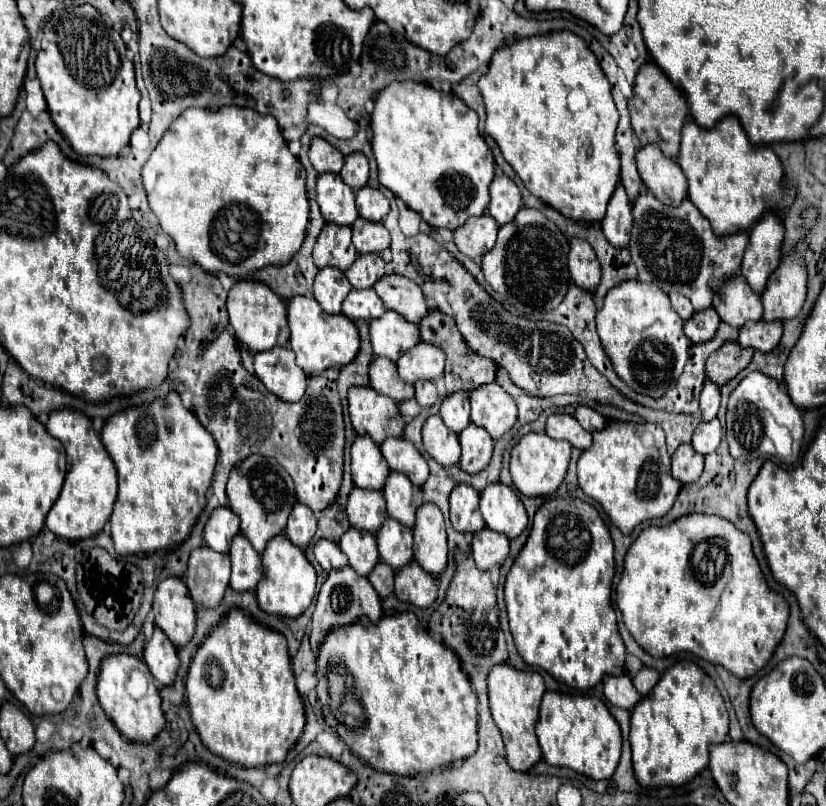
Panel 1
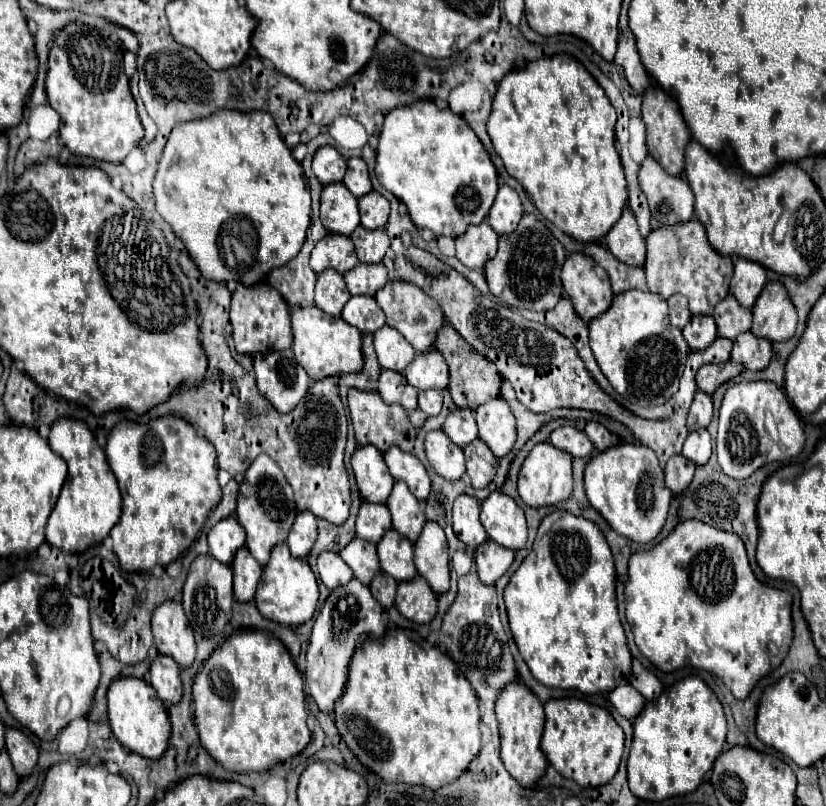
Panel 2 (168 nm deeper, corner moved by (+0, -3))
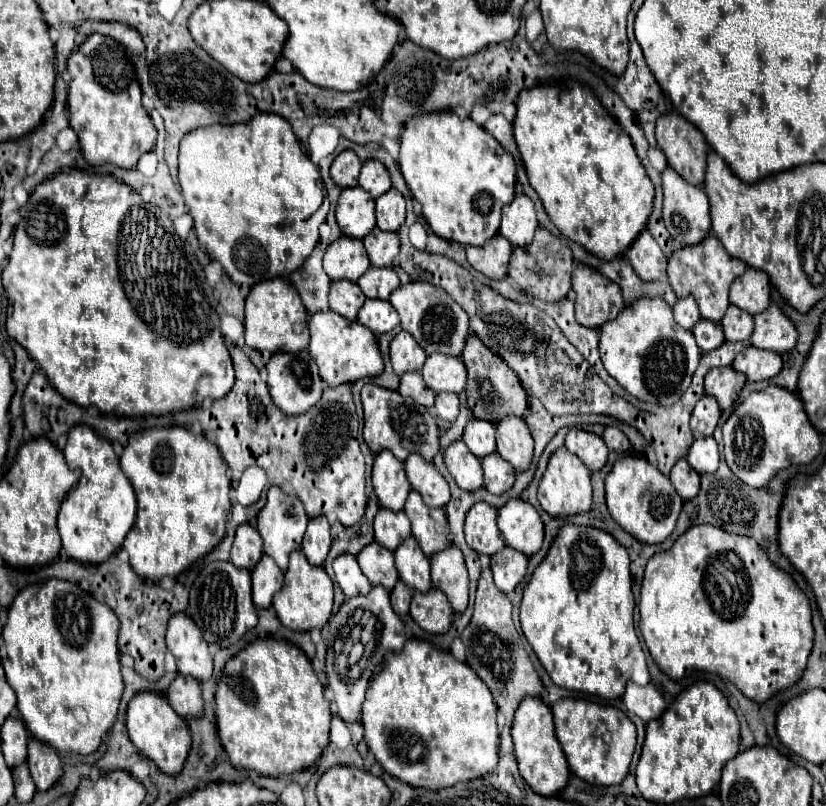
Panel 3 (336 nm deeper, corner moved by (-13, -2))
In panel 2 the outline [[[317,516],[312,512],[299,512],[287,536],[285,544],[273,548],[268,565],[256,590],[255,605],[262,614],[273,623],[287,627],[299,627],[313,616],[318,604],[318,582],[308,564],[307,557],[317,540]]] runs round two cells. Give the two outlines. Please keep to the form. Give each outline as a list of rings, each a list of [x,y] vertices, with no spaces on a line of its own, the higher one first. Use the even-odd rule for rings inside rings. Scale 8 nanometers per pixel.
[[[309,511],[299,512],[296,516],[285,543],[291,556],[301,559],[309,557],[317,540],[317,521],[317,516]]]
[[[277,544],[277,547],[273,548],[268,565],[263,567],[253,600],[262,617],[273,623],[295,628],[314,616],[319,599],[318,584],[307,559],[295,558],[291,556],[288,545]]]

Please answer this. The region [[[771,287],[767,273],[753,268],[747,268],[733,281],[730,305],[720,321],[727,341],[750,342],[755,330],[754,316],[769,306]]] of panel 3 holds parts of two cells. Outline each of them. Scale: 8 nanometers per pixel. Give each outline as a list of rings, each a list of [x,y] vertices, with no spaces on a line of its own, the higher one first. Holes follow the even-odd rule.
[[[747,268],[742,275],[733,281],[729,290],[730,304],[755,316],[764,311],[770,303],[771,287],[767,273]]]
[[[730,304],[720,321],[725,339],[732,342],[750,342],[755,330],[754,316]]]

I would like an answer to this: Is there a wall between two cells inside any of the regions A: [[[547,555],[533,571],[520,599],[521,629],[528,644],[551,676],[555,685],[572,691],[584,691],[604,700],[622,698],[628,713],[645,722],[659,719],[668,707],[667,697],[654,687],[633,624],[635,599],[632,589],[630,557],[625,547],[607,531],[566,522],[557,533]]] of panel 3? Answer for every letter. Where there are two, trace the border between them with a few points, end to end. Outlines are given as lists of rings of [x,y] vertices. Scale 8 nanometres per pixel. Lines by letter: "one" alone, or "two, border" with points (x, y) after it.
A: two, border (651, 682), (641, 686), (630, 681), (625, 686), (622, 697)

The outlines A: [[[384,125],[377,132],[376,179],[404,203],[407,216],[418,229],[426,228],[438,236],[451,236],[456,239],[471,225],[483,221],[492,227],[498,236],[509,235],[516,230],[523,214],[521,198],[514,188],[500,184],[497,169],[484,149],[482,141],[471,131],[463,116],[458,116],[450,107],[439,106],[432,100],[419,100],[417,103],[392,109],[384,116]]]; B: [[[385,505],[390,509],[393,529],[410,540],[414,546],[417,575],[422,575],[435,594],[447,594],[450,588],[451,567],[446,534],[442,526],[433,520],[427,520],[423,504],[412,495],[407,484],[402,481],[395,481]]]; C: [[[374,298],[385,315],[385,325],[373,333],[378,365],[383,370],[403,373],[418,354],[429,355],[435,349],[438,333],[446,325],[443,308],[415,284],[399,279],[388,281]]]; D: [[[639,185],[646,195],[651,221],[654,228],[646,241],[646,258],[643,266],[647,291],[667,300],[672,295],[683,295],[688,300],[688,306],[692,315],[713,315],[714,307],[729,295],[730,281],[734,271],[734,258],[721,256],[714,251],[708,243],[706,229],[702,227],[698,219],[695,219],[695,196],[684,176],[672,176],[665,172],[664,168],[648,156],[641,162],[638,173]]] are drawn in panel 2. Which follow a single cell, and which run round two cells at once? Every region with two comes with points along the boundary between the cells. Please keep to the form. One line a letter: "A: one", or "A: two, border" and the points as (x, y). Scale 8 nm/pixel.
A: two, border (500, 184), (489, 207), (486, 219)
B: two, border (427, 520), (420, 533), (413, 545)
C: two, border (385, 325), (394, 327), (418, 353)
D: two, border (694, 219), (677, 223), (674, 226), (654, 226)

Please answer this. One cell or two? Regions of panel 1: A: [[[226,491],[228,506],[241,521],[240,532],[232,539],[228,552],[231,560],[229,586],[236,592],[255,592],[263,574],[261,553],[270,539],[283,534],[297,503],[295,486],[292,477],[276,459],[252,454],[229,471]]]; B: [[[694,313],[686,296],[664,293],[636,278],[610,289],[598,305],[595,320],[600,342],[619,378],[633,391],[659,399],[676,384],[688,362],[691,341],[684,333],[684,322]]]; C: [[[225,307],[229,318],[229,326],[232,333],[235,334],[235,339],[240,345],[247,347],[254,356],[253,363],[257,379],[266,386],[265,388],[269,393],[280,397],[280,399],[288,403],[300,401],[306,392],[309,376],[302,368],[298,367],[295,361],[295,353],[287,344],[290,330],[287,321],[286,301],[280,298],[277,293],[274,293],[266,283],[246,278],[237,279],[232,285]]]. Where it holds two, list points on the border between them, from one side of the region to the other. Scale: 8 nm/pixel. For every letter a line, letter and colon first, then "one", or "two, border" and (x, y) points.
A: two, border (240, 531), (249, 543), (260, 554)
B: two, border (669, 294), (668, 298), (671, 308), (684, 321)
C: two, border (287, 345), (275, 346), (269, 350), (258, 351), (253, 354)

